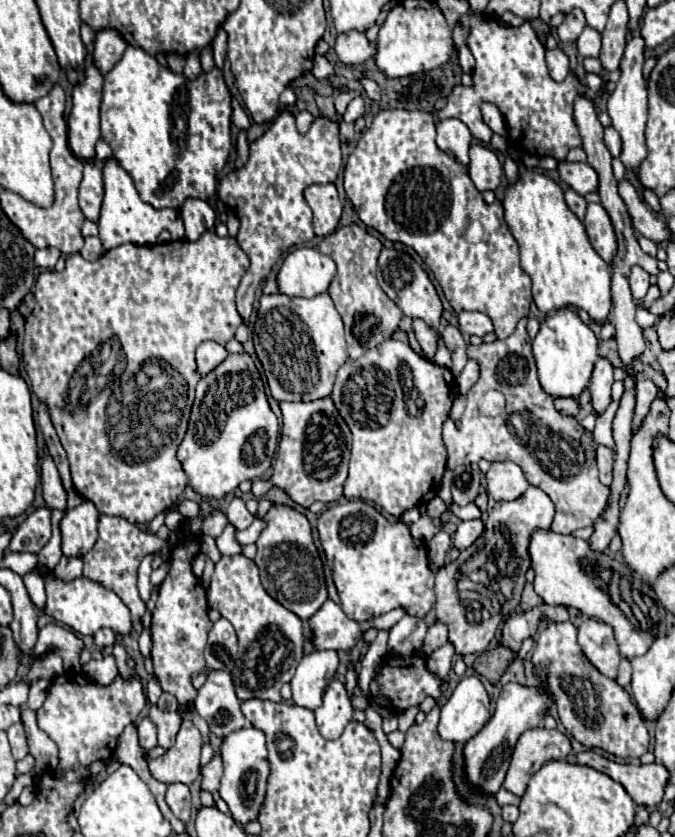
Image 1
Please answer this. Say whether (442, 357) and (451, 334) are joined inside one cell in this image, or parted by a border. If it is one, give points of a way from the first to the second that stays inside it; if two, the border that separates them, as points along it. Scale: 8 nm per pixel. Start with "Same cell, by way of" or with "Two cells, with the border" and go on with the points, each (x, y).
Two cells, with the border (441, 338), (443, 338), (443, 342), (445, 342), (447, 350), (451, 352), (451, 358), (453, 359), (453, 366), (451, 366), (450, 370)

